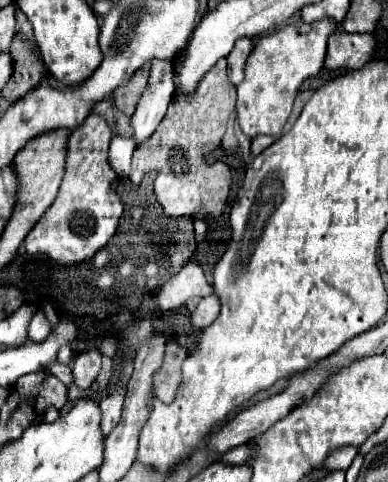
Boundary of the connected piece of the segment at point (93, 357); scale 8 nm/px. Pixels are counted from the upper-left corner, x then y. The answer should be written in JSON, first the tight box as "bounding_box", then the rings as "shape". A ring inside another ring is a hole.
{"bounding_box":[73,350,102,390],"shape":[[[98,350],[80,352],[76,360],[73,360],[73,380],[80,390],[88,390],[90,384],[96,380],[100,372],[100,360],[102,360],[102,354]]]}

